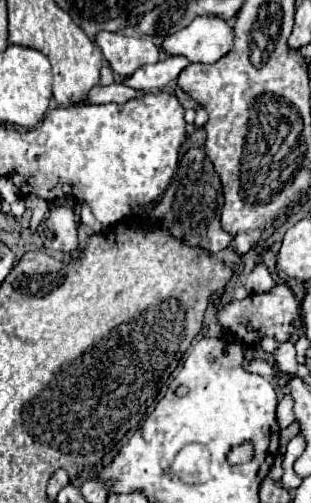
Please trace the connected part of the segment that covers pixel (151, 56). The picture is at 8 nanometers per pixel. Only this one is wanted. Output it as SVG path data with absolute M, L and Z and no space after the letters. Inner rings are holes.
M100 32L96 42L102 48L104 58L110 62L110 68L124 78L144 64L158 62L160 48L148 38L130 38L114 32Z

